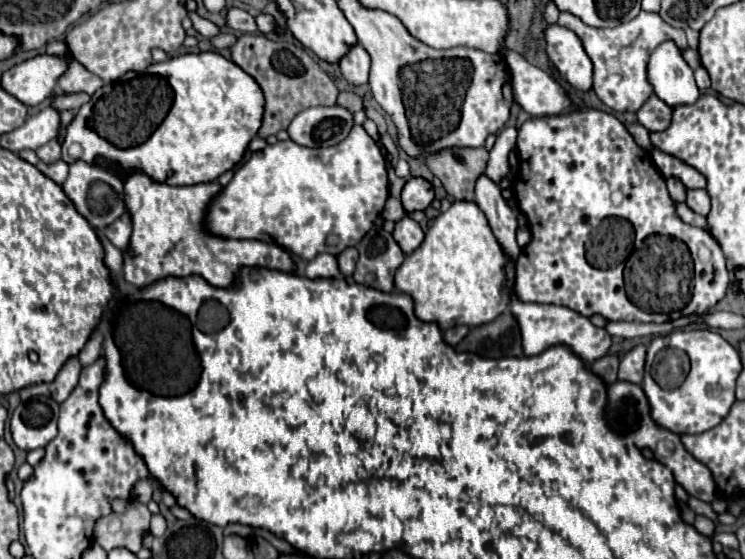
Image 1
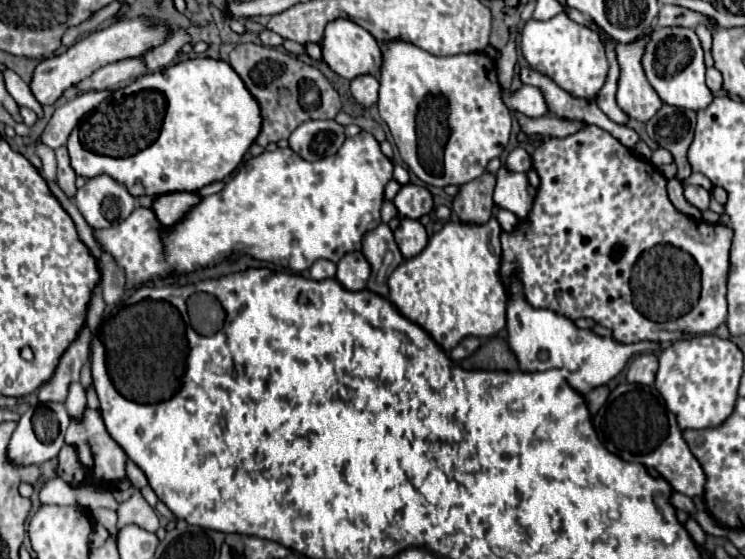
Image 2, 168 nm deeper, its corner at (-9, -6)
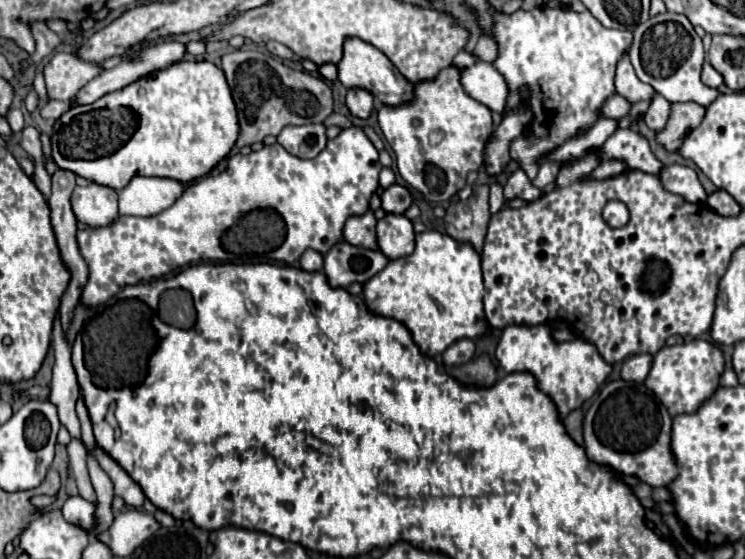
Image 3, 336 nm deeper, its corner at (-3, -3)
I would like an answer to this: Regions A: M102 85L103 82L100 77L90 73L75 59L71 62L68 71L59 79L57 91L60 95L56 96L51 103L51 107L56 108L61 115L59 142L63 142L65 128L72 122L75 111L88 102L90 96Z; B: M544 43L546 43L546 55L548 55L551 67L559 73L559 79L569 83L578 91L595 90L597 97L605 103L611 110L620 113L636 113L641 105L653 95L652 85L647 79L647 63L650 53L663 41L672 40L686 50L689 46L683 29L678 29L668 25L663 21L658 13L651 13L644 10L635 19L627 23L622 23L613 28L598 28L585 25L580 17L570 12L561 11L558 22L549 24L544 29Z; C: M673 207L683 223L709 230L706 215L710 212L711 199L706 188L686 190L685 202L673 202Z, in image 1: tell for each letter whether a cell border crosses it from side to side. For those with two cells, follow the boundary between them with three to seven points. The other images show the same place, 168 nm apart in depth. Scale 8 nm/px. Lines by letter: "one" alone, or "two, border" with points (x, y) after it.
A: two, border (60, 94), (85, 92), (89, 96)
B: two, border (556, 23), (569, 28), (581, 41), (581, 45), (592, 63), (593, 88)
C: two, border (685, 201), (689, 208), (705, 217)

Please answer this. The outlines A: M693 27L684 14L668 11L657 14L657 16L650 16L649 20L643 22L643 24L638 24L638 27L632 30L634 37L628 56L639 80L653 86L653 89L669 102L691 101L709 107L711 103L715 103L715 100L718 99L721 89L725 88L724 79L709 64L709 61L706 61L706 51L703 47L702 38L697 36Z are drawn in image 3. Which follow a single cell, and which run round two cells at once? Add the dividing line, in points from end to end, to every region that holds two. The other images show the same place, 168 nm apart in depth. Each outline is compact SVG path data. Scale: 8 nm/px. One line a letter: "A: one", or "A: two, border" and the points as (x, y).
A: two, border (705, 60), (701, 66), (700, 79), (706, 85), (720, 89)

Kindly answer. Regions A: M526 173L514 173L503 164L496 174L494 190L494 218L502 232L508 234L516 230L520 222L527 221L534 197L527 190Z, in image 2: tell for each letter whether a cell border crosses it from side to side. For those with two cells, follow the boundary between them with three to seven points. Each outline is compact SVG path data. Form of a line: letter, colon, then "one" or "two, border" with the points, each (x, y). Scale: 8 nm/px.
A: two, border (496, 207), (509, 210), (520, 221)

